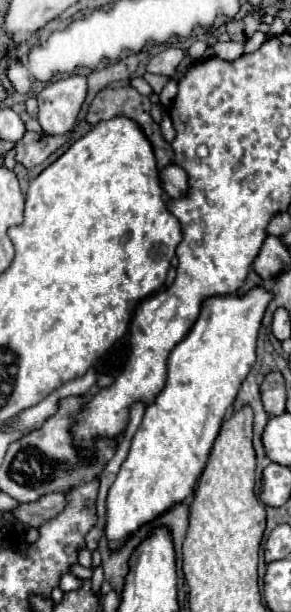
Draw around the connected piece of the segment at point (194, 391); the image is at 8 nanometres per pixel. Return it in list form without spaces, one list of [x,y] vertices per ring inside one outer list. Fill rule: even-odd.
[[[254,286],[242,296],[226,294],[206,298],[190,332],[170,352],[166,386],[156,396],[154,404],[146,408],[144,420],[132,438],[128,458],[124,460],[106,496],[106,538],[110,550],[120,550],[126,540],[140,530],[140,526],[156,520],[172,506],[188,500],[194,494],[196,480],[206,466],[210,448],[220,432],[220,424],[228,408],[236,400],[240,384],[246,380],[250,368],[256,362],[256,338],[262,324],[262,316],[272,296],[274,294],[264,286]]]

